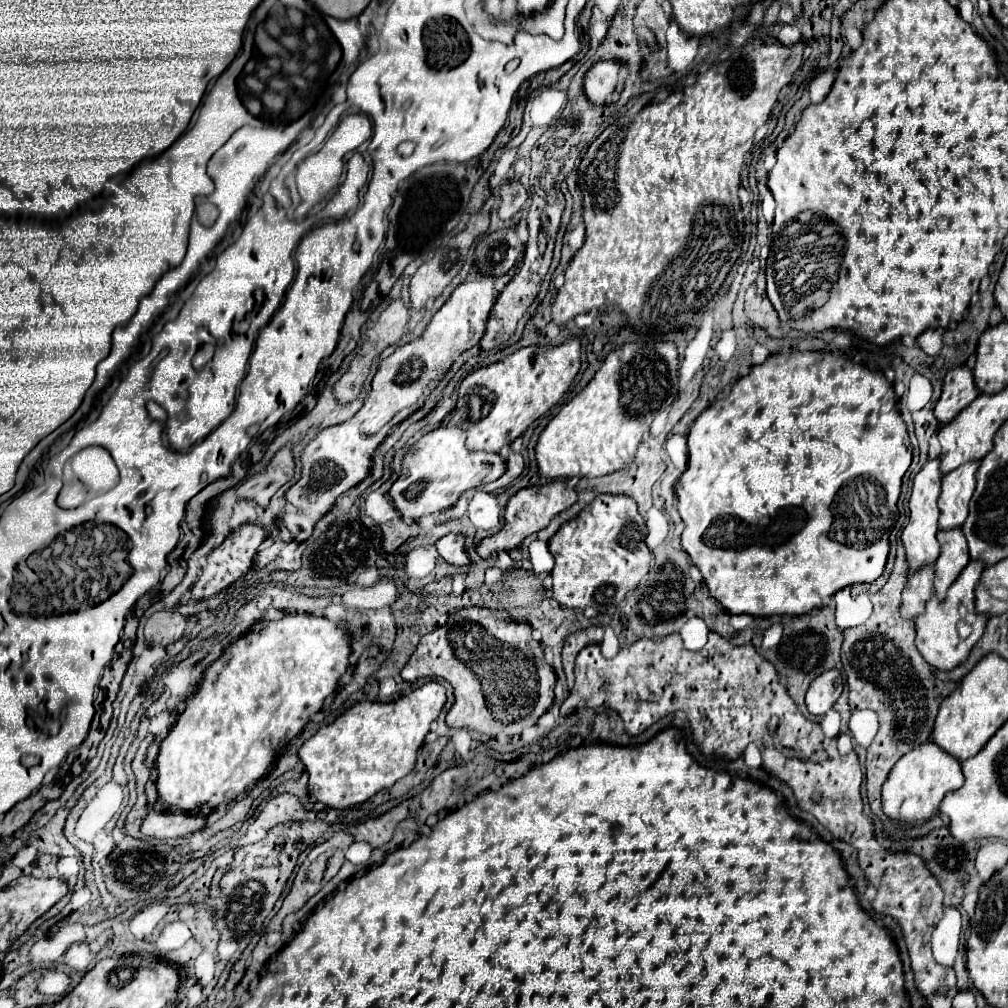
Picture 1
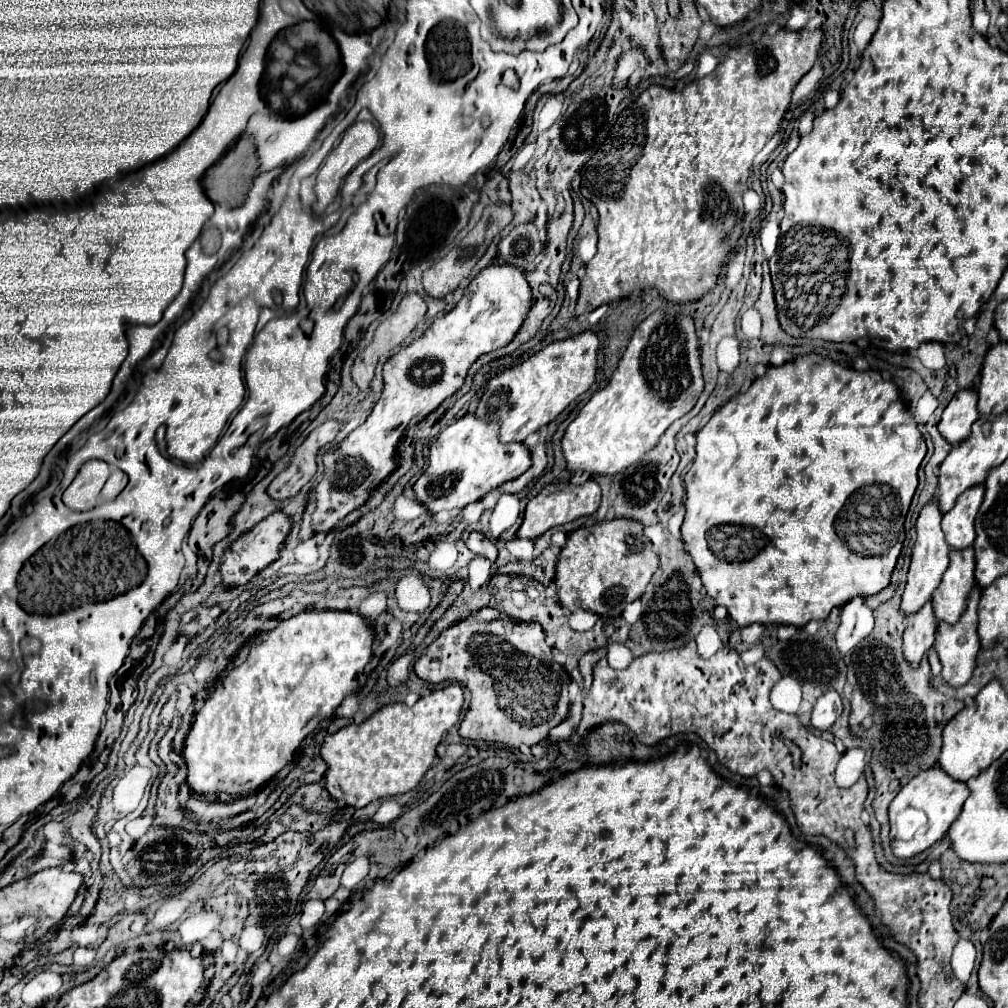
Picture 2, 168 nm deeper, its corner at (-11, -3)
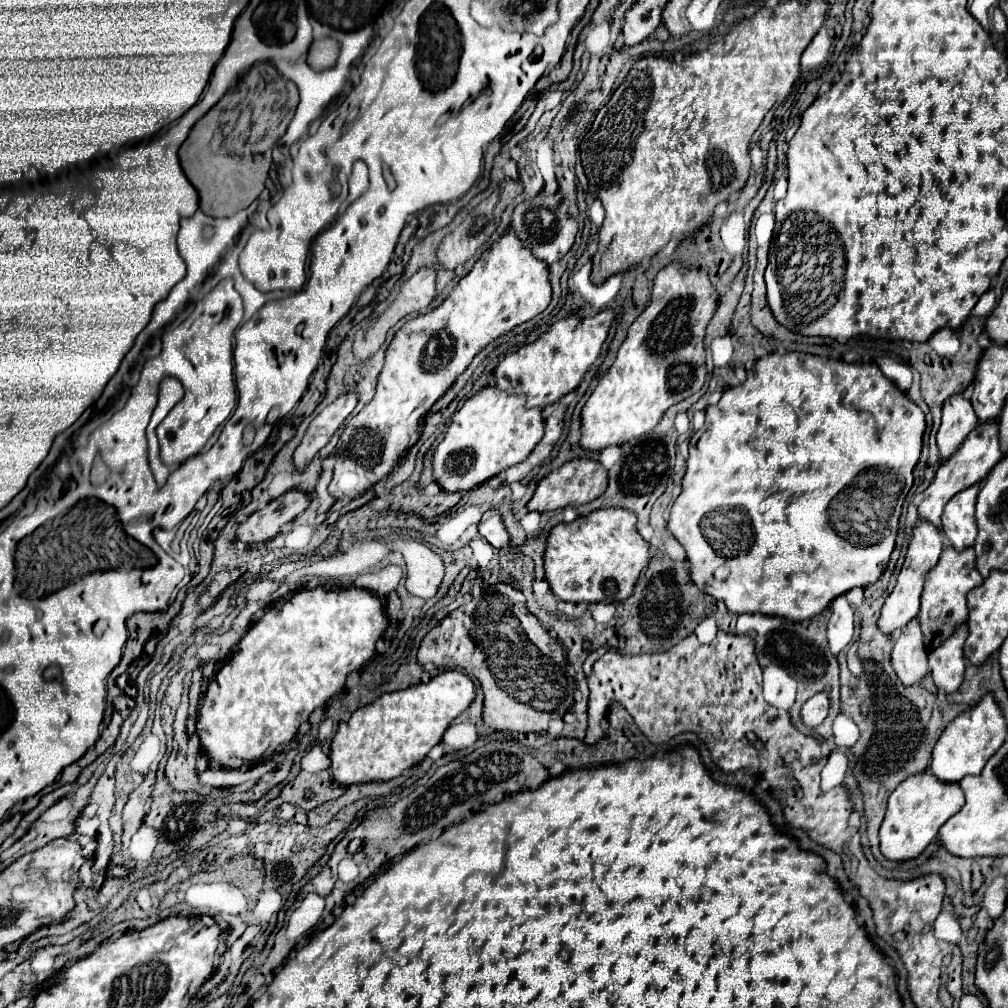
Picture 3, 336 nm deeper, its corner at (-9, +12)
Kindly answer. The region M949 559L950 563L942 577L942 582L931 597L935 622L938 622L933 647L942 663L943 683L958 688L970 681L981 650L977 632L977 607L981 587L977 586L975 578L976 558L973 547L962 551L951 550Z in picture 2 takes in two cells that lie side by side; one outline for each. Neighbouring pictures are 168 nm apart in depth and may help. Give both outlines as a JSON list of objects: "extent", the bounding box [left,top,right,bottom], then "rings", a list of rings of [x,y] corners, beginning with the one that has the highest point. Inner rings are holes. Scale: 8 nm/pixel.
[{"extent":[931,547,977,625],"rings":[[[970,547],[962,551],[951,550],[949,559],[948,569],[934,590],[931,603],[935,622],[954,625],[963,617],[971,591],[977,586],[976,558],[973,547]]]},{"extent":[933,586,981,688],"rings":[[[975,586],[973,591],[971,591],[970,598],[968,598],[967,609],[964,611],[963,617],[958,620],[958,623],[952,625],[945,622],[938,622],[933,647],[940,658],[940,663],[942,663],[941,676],[944,679],[943,683],[946,683],[949,687],[958,688],[966,685],[970,681],[977,664],[977,656],[981,650],[977,632],[977,607],[980,600],[980,593],[981,587]]]}]

